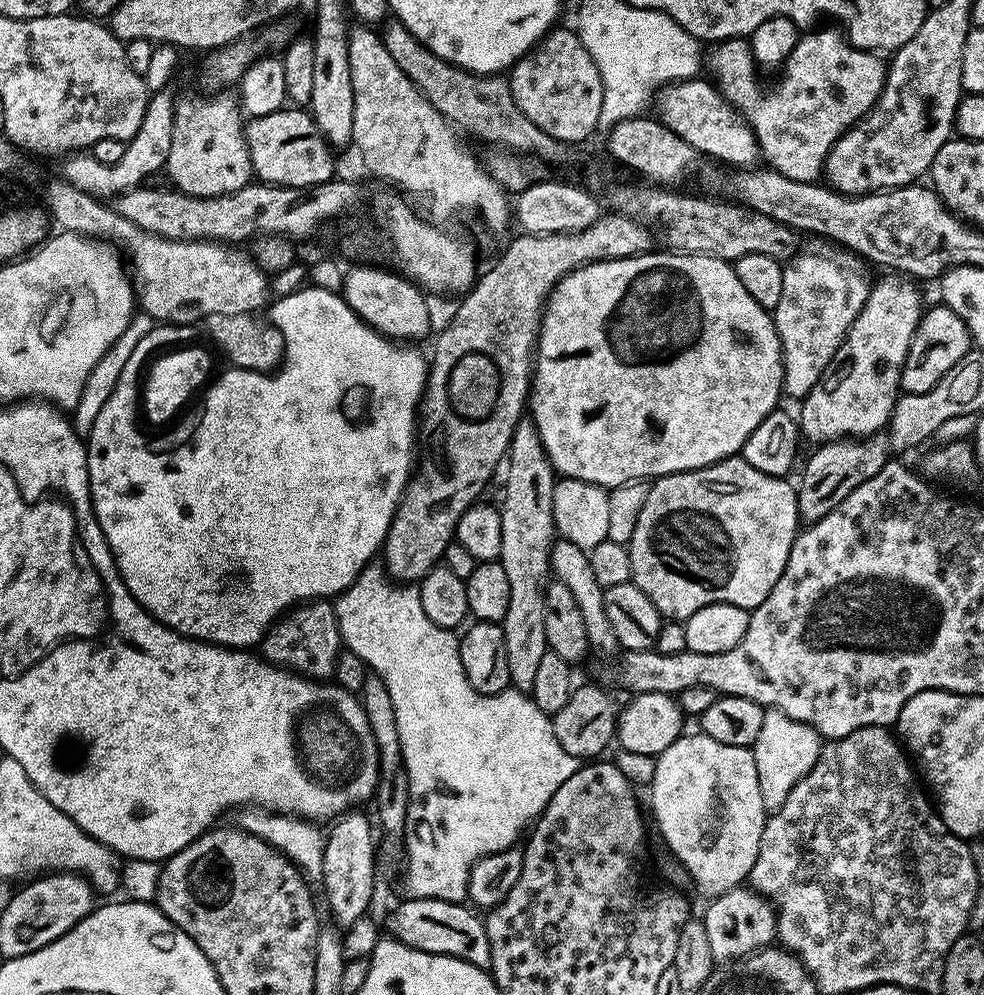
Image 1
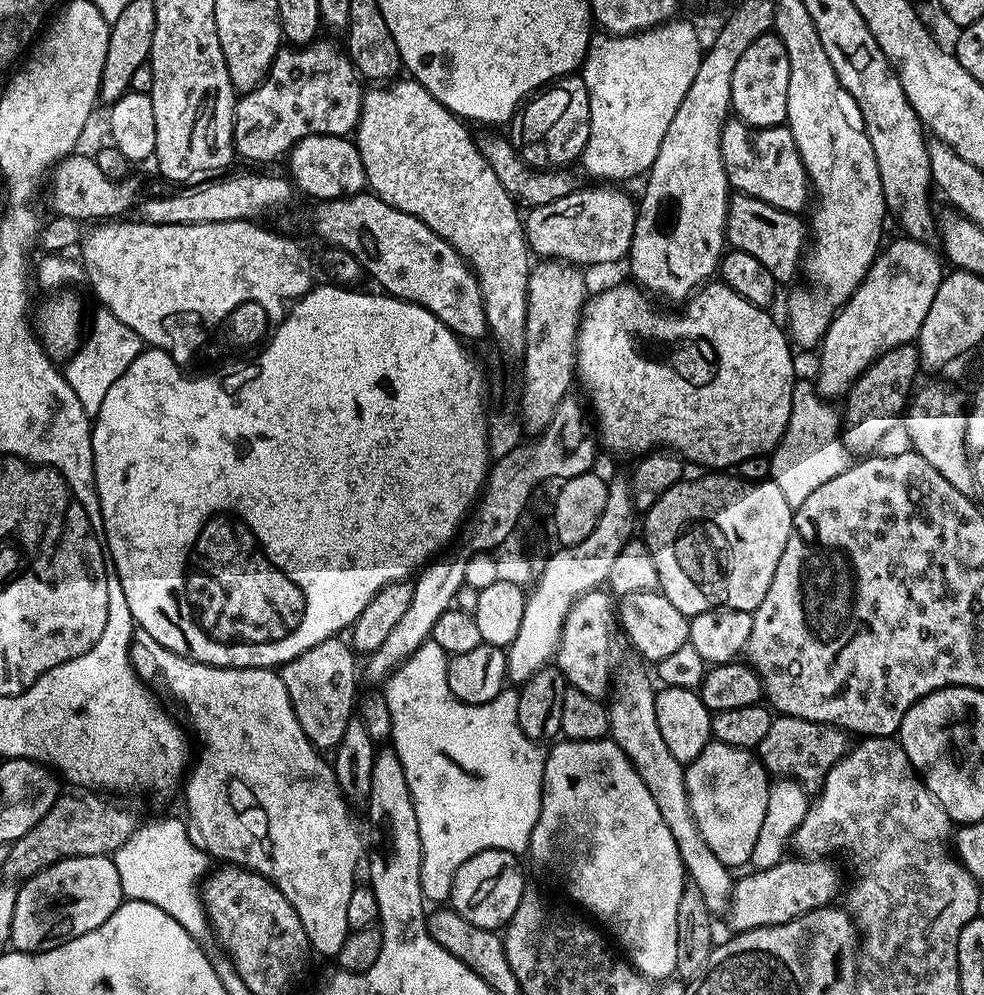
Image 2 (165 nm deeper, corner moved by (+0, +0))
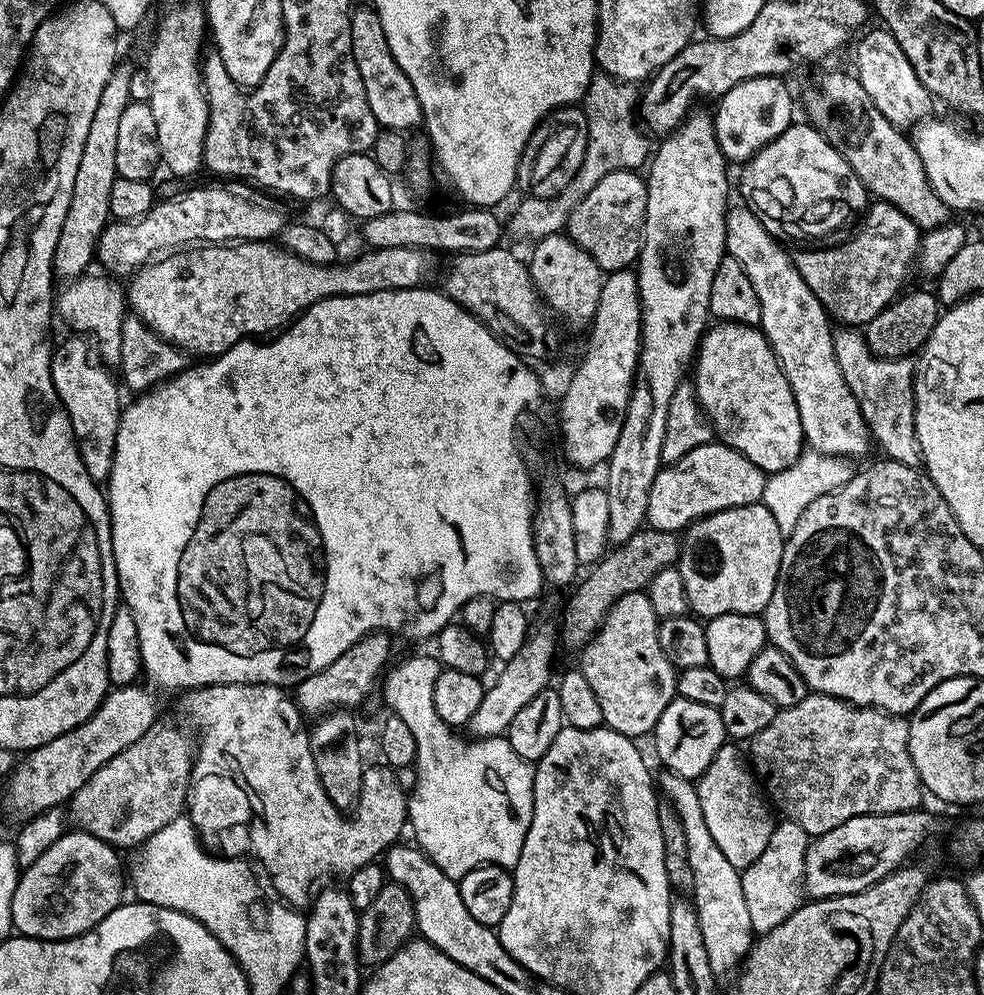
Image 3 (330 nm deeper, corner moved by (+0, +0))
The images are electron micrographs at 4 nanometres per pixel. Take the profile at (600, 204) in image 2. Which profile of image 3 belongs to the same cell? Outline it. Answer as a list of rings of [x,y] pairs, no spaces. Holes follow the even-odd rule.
[[[639,171],[611,172],[568,215],[567,236],[598,262],[601,272],[622,272],[637,263],[644,235],[647,193],[645,177]]]

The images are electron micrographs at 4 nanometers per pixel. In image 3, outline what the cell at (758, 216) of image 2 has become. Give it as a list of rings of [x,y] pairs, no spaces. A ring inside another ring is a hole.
[[[873,199],[868,205],[866,219],[852,235],[856,234],[845,244],[836,244],[833,248],[804,248],[792,256],[798,274],[802,274],[806,286],[814,290],[818,302],[822,302],[829,317],[844,326],[863,326],[870,323],[882,309],[901,295],[905,287],[903,284],[908,280],[908,271],[914,268],[918,260],[922,229],[910,222],[910,218],[906,218],[906,214],[898,210],[898,206],[890,206],[890,202],[885,200]]]

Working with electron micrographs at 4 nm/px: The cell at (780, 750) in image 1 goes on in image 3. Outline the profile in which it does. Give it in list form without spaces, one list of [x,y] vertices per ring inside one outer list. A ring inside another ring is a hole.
[[[781,819],[773,827],[770,842],[766,842],[766,850],[758,854],[749,868],[741,871],[742,894],[746,897],[753,933],[763,934],[774,930],[774,926],[786,922],[786,918],[790,918],[790,914],[800,908],[806,896],[803,879],[809,843],[810,837],[806,830],[802,830],[792,820]]]

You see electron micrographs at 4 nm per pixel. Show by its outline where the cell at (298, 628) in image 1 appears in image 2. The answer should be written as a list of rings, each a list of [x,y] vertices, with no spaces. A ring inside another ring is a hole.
[[[334,635],[318,642],[318,646],[310,646],[310,650],[278,669],[282,682],[286,682],[286,694],[290,694],[294,714],[298,714],[306,738],[317,750],[334,750],[342,742],[342,734],[346,734],[346,726],[353,720],[358,704],[358,656],[347,639],[340,639],[344,638]]]

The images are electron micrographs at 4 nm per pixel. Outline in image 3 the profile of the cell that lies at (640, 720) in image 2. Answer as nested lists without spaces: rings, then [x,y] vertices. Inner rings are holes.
[[[667,770],[661,771],[661,773],[661,776],[658,776],[659,791],[674,806],[678,818],[682,818],[682,827],[686,833],[686,846],[690,850],[690,870],[694,870],[694,886],[690,896],[696,906],[698,926],[702,926],[702,942],[706,942],[706,954],[710,954],[710,966],[713,972],[717,977],[724,978],[731,968],[732,971],[739,969],[754,943],[750,913],[746,906],[746,897],[742,894],[741,869],[730,866],[726,854],[722,854],[721,848],[714,842],[710,829],[706,826],[706,817],[702,815],[702,798],[698,798],[695,783]]]

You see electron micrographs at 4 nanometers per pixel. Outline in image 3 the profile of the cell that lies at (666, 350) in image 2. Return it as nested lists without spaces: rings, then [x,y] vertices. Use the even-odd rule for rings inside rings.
[[[716,322],[713,325],[705,331],[694,357],[694,387],[696,400],[712,425],[715,439],[750,458],[765,474],[786,470],[805,451],[806,441],[802,418],[798,418],[798,402],[794,402],[790,382],[786,382],[786,374],[780,369],[770,342],[759,327],[751,324]]]

